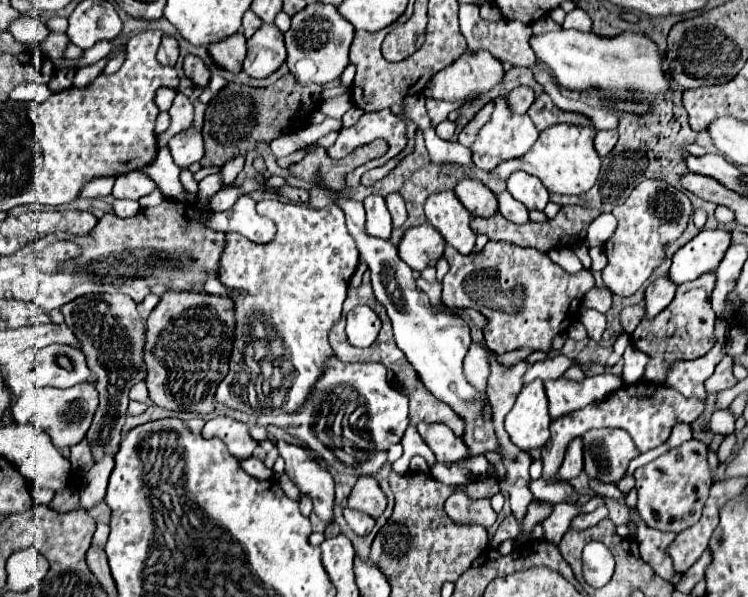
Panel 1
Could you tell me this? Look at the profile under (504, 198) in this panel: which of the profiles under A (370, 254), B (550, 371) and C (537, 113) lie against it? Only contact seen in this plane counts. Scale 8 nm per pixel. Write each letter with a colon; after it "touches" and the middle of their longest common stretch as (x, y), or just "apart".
A: apart
B: apart
C: apart

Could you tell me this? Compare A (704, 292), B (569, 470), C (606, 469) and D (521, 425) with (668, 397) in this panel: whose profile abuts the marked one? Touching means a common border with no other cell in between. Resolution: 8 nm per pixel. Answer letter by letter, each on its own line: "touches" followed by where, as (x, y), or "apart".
A: touches (653, 382)
B: touches (564, 455)
C: touches (619, 428)
D: touches (549, 434)

